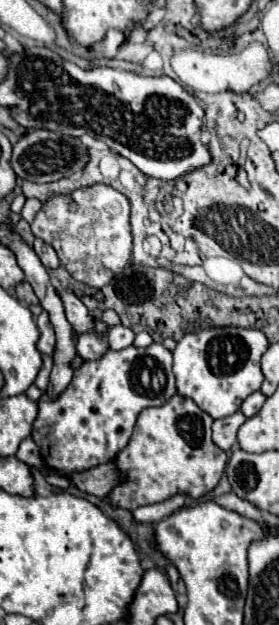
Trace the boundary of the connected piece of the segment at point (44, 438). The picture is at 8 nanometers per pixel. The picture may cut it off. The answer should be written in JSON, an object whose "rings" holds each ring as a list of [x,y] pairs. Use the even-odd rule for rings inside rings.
{"rings":[[[152,343],[144,349],[132,345],[122,351],[108,349],[100,359],[84,361],[74,371],[70,385],[56,399],[50,399],[46,393],[38,399],[38,417],[32,423],[32,439],[40,447],[40,455],[48,467],[60,473],[84,471],[88,467],[112,461],[116,457],[116,451],[120,451],[128,443],[132,427],[136,423],[136,415],[146,407],[164,405],[172,395],[176,395],[172,353],[164,345]]]}

